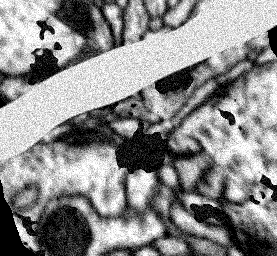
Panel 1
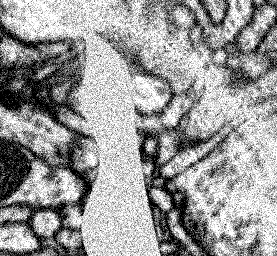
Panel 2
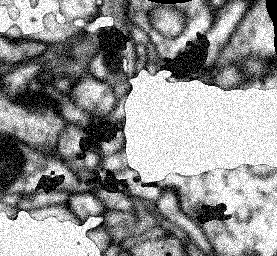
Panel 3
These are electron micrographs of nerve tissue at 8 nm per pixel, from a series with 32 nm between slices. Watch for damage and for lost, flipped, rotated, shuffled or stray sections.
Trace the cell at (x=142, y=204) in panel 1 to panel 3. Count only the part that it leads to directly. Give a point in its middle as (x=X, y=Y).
(x=73, y=142)

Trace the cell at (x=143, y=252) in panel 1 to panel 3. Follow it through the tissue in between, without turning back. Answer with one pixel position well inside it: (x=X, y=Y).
(x=88, y=207)

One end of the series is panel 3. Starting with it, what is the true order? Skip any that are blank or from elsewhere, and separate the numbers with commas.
3, 2, 1

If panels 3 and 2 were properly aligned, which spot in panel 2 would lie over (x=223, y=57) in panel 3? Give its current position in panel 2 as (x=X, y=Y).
(x=257, y=50)

